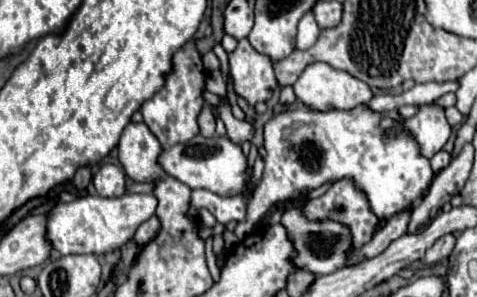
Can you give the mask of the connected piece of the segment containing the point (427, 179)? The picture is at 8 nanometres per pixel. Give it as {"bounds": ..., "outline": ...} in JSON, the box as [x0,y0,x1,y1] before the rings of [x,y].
{"bounds":[234,105,434,241],"outline":[[[300,105],[290,107],[264,125],[264,147],[268,155],[264,159],[262,179],[248,201],[246,219],[234,229],[240,241],[252,233],[260,217],[274,205],[298,199],[326,181],[352,177],[360,191],[366,193],[372,211],[380,219],[390,219],[418,201],[434,179],[430,161],[420,155],[418,143],[408,133],[386,137],[380,129],[380,115],[368,111],[366,105],[352,111],[326,113]]]}

